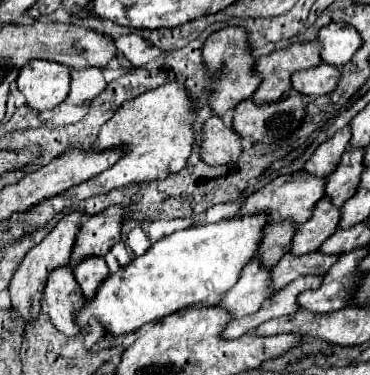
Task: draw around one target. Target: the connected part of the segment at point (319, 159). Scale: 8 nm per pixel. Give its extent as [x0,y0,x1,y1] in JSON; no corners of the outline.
[303,127,351,177]

